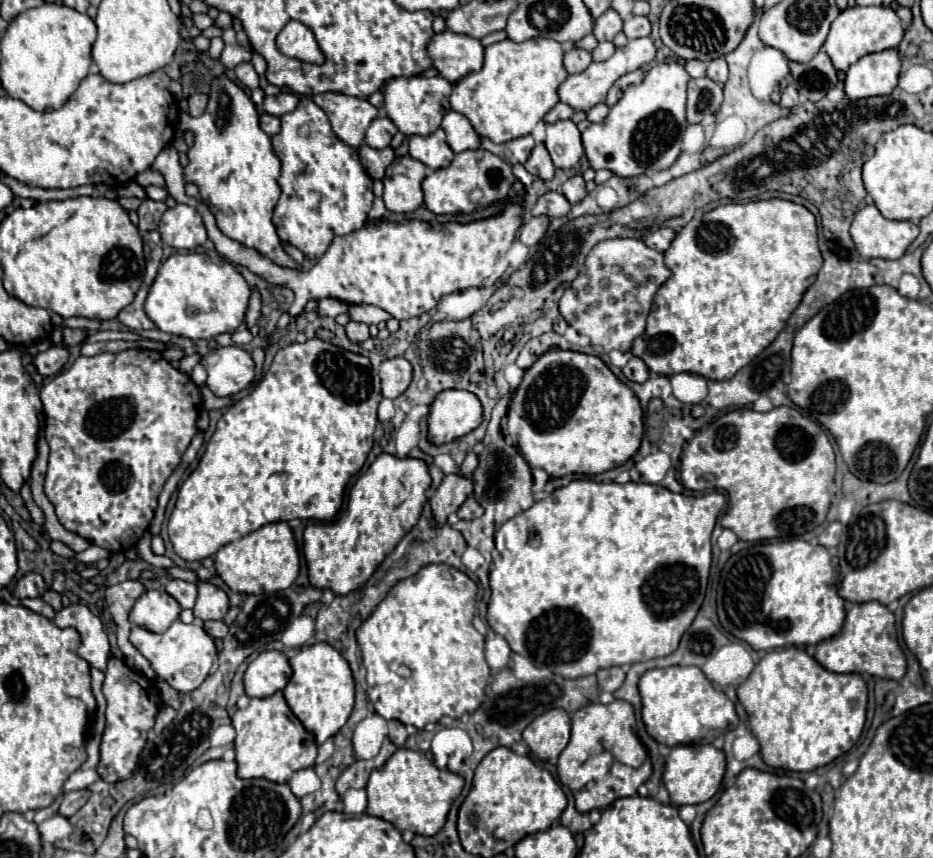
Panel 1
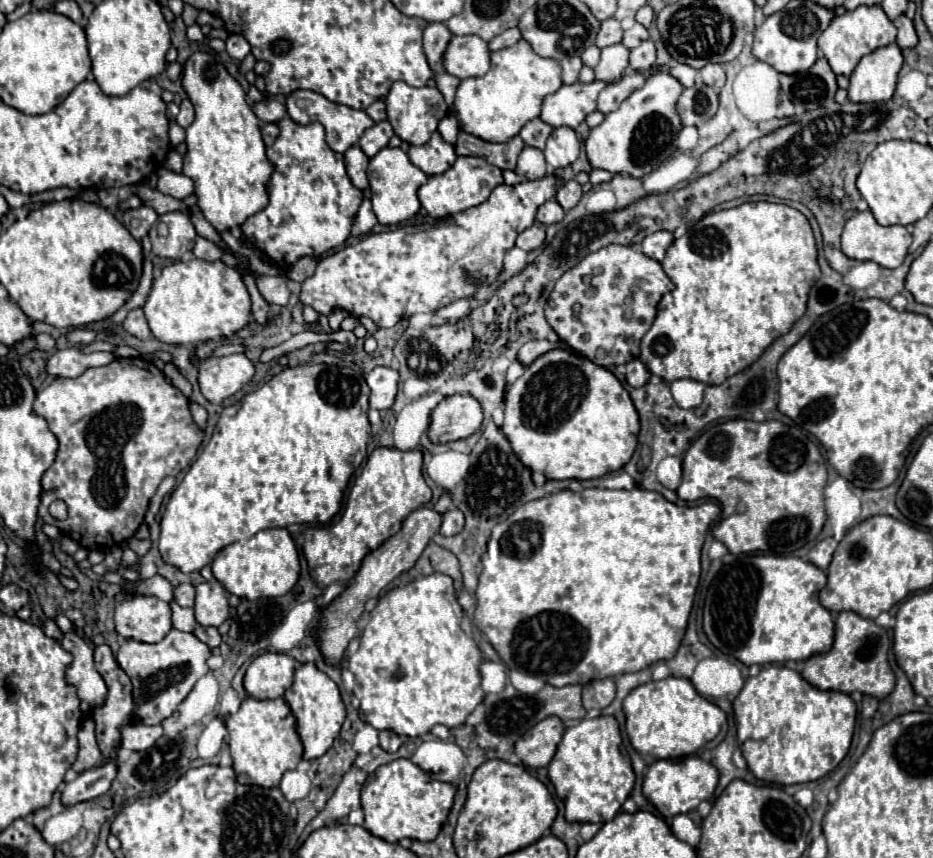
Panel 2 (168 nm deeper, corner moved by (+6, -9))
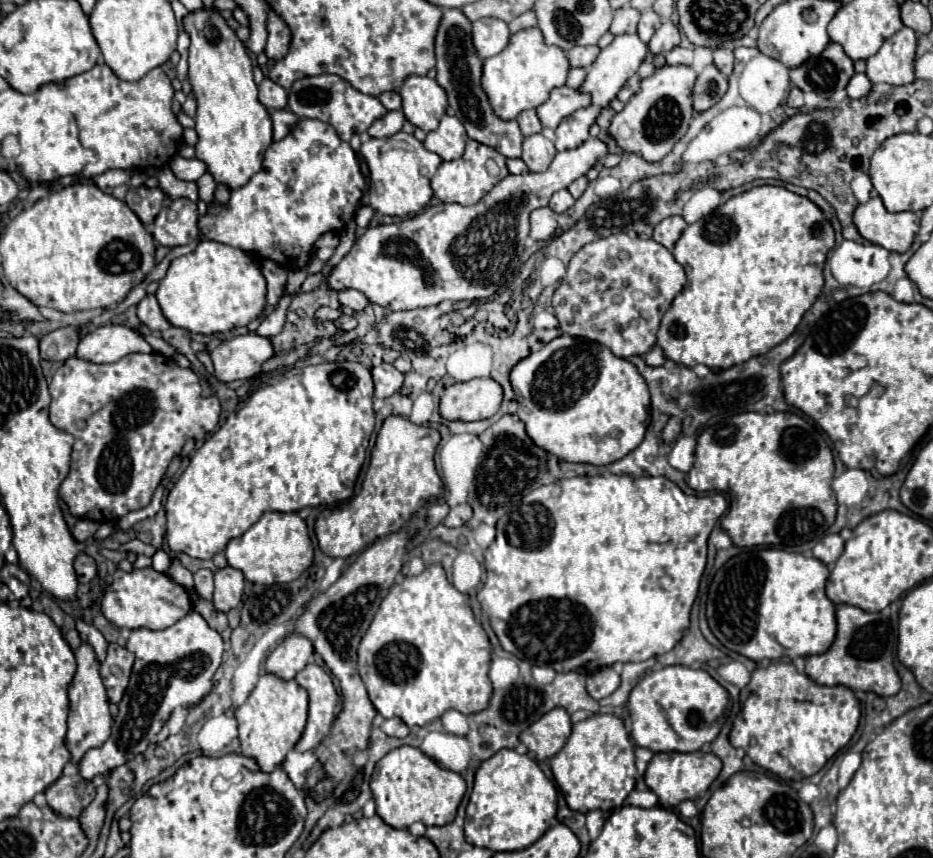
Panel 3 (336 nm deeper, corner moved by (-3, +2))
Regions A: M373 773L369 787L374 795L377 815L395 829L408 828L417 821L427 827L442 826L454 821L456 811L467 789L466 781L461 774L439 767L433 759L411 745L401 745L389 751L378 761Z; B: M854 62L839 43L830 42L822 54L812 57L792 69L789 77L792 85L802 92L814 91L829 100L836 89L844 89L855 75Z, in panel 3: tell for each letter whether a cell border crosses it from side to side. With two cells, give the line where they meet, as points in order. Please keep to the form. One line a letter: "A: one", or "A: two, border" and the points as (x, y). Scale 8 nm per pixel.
A: one
B: one

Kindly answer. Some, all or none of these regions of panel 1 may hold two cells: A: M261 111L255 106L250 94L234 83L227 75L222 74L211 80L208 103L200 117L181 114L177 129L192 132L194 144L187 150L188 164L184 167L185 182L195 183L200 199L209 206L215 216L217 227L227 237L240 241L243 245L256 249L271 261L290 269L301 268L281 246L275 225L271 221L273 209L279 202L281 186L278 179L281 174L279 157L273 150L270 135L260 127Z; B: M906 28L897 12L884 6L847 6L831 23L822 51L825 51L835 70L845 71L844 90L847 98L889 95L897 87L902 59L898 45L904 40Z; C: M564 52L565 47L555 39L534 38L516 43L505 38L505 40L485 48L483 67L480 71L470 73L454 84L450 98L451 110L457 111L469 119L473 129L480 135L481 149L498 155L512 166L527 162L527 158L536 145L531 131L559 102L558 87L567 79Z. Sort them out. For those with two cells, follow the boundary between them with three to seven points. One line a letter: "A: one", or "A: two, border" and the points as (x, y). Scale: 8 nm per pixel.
A: one
B: two, border (897, 48), (893, 47), (864, 54), (846, 72)
C: two, border (530, 134), (523, 134), (497, 143), (486, 136), (480, 136)

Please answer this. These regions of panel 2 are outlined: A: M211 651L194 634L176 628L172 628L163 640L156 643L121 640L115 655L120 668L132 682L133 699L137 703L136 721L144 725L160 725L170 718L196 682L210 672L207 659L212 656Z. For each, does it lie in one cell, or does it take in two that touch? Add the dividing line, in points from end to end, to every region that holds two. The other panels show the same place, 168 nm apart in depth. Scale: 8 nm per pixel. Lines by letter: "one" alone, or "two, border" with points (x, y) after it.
A: one

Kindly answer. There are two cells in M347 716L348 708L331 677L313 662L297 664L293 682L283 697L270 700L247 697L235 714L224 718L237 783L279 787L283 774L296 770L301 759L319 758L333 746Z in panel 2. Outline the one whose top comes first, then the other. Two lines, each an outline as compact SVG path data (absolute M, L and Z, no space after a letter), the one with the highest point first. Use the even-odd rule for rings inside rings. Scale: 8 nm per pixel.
M313 662L300 663L296 665L293 682L282 698L295 719L297 734L303 743L303 759L314 760L323 756L333 746L348 716L337 684Z
M247 697L235 714L224 718L230 739L228 749L235 770L236 781L241 785L276 788L289 770L296 770L303 759L303 743L297 734L296 722L282 697L257 700Z

